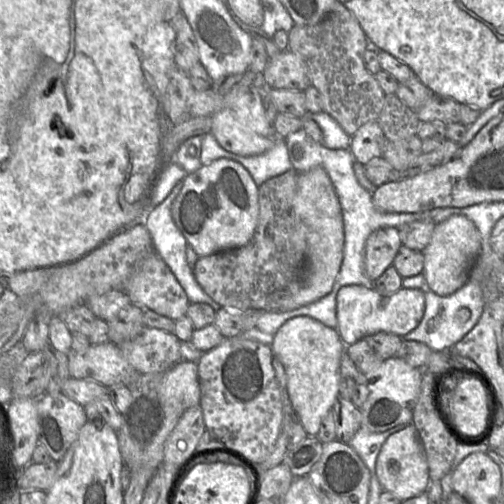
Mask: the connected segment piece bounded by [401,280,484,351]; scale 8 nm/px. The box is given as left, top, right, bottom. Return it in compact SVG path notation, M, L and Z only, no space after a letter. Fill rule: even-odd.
M468 280L452 294L441 296L430 289L424 290L425 311L419 324L403 340L423 342L432 351L448 351L460 341L477 323L484 306L482 290L474 280Z

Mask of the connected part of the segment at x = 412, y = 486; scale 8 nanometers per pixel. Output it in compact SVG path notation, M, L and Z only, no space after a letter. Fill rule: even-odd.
M408 424L404 429L390 435L384 442L376 459L376 475L383 490L391 492L401 501L427 491L430 485L428 463L415 425Z

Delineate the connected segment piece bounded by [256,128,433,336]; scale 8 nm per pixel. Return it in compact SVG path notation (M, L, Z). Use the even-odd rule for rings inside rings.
M302 128L296 133L291 133L285 138L288 156L292 168L297 172L306 172L315 167L323 168L329 175L335 188L343 214L344 223L344 252L339 272L335 278L331 291L321 299L308 305L286 312L262 312L256 327L267 334L274 336L278 329L288 320L306 316L320 321L324 325L337 329L336 298L339 290L347 285L363 285L373 287L373 282L365 273L364 247L368 236L376 229L394 226L396 228L413 221L432 220L432 210L417 213L387 213L378 210L372 201L372 194L363 188L353 169L356 161L349 149L329 149L322 144L314 142Z

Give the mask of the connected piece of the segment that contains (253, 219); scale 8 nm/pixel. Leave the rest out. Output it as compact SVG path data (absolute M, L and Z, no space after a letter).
M219 158L188 174L171 207L174 223L198 257L233 250L253 237L259 216L259 187L238 162Z

